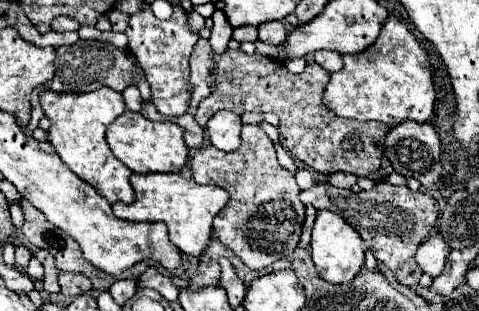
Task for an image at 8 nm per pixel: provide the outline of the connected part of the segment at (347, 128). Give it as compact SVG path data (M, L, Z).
M227 49L223 55L217 55L217 73L213 75L215 91L201 101L197 109L197 123L205 127L207 121L221 109L233 111L237 115L247 111L271 111L281 121L283 145L307 167L323 175L345 171L357 177L369 177L373 181L387 179L393 167L383 155L381 141L385 139L391 125L383 125L379 121L359 123L353 119L343 119L327 109L321 99L329 75L331 73L317 65L311 57L307 59L307 67L301 75L291 75L277 59L263 57L259 53L247 55L240 49Z

